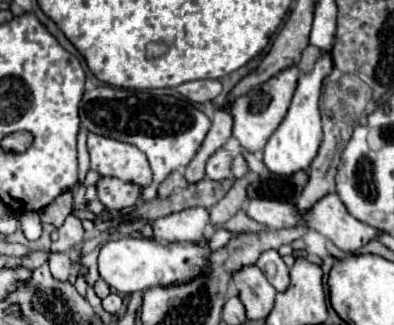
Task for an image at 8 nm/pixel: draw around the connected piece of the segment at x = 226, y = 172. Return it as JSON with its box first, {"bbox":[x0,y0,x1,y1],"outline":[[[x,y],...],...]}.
{"bbox":[206,148,232,180],"outline":[[[220,148],[206,164],[206,178],[224,180],[226,176],[232,176],[230,166],[232,166],[232,154],[228,150]]]}

